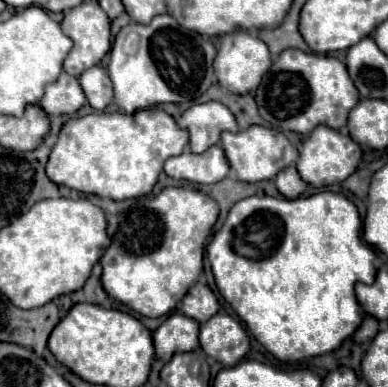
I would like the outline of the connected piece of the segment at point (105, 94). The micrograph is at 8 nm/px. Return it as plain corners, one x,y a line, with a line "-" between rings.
100,65
84,71
80,75
80,83
82,83
82,89
86,91
88,103
98,111
102,111
114,97
110,77
108,77
106,69
100,67

